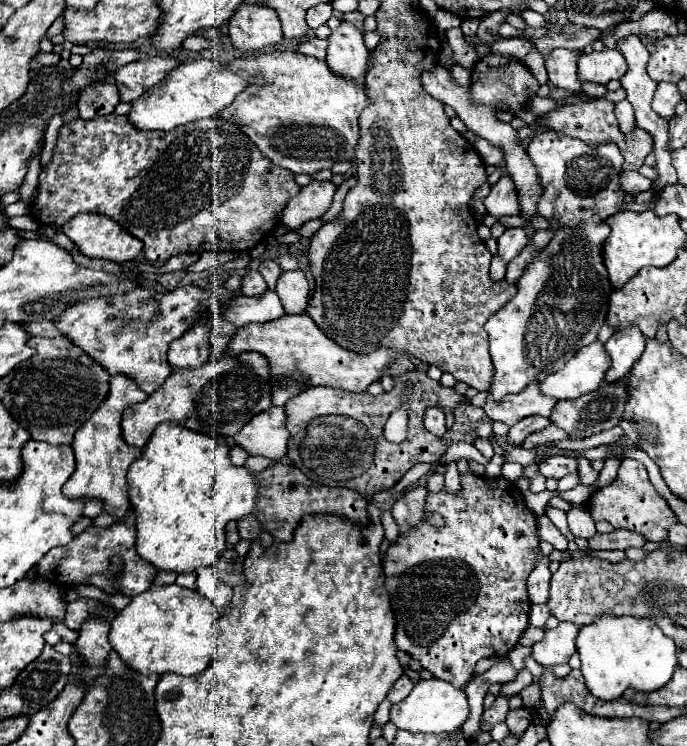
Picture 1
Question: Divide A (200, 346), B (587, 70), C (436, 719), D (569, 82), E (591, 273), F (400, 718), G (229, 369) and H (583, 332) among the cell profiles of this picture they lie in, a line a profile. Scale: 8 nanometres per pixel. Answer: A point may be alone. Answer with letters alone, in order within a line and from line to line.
A
B
C F
D
E H
G

